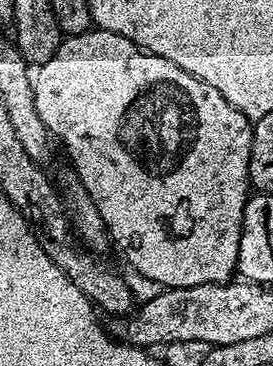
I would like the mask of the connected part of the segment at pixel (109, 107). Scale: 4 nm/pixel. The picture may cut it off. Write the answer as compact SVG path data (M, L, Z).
M91 30L80 34L79 36L68 36L63 39L61 46L56 50L56 54L52 54L52 58L48 58L48 62L37 65L36 71L33 73L34 81L34 97L36 98L36 114L40 114L40 122L44 122L47 130L50 131L51 137L55 141L58 140L66 147L66 152L70 155L70 164L74 167L77 183L84 186L84 190L92 198L92 202L96 206L96 210L100 210L100 218L106 224L106 231L112 244L115 244L120 251L126 255L125 263L129 267L140 270L140 274L145 274L148 278L153 278L155 282L160 282L163 288L183 288L184 286L200 286L201 284L228 284L235 279L238 270L238 255L240 254L240 234L242 233L242 219L244 218L244 206L252 192L250 182L250 151L252 150L252 138L254 137L253 123L246 118L244 114L240 114L240 110L236 110L236 106L232 106L232 102L228 98L224 98L224 94L220 94L220 90L215 90L212 86L208 86L204 82L200 82L192 74L188 74L180 66L176 66L173 60L168 58L160 58L152 52L143 52L139 45L135 44L133 39L120 34L112 34L109 30L98 31Z

